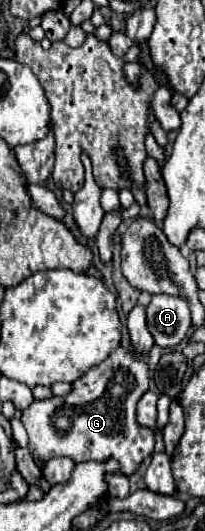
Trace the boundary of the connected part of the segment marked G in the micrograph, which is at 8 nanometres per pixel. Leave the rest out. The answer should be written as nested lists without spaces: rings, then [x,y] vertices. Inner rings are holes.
[[[115,349],[101,365],[89,369],[73,383],[73,391],[65,397],[51,397],[35,401],[23,411],[21,423],[29,435],[29,451],[35,459],[69,457],[73,461],[105,461],[115,457],[121,461],[123,471],[133,475],[137,467],[153,453],[153,431],[139,427],[135,407],[147,391],[149,373],[147,365],[125,351]]]

